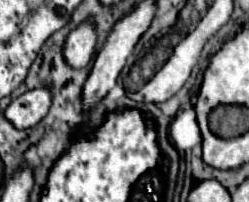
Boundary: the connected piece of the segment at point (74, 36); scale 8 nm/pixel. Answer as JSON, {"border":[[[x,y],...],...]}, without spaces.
{"border":[[[85,19],[79,23],[67,37],[63,55],[71,67],[85,67],[93,53],[95,53],[95,43],[97,43],[97,29],[93,19]]]}

